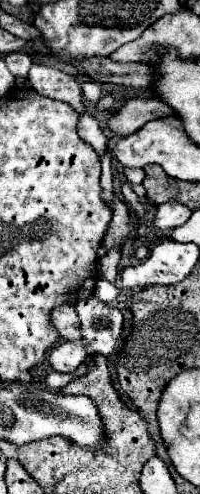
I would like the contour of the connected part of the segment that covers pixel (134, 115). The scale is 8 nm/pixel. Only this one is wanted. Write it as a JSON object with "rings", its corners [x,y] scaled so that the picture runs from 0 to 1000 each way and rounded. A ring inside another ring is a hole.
{"rings":[[[775,196],[745,200],[645,200],[625,204],[625,213],[555,237],[555,245],[535,249],[535,257],[595,273],[655,273],[665,265],[685,265],[705,253],[725,253],[735,245],[795,241],[795,237],[835,237],[865,233],[865,225],[845,221],[845,213],[805,209]]]}

